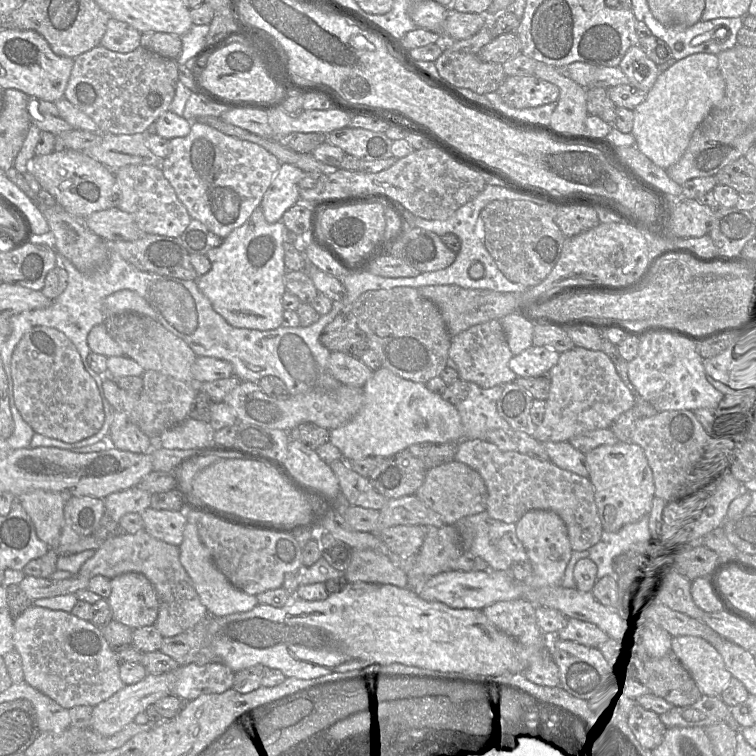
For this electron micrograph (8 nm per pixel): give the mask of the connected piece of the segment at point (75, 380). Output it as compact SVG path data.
M34 326L17 344L10 368L16 408L35 433L75 443L100 431L104 410L98 387L64 333L56 328Z

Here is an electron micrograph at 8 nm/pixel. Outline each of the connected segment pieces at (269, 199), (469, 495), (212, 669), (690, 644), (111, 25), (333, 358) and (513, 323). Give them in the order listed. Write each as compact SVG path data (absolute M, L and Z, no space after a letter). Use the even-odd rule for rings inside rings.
M280 164L260 203L268 223L280 221L285 211L299 201L298 182L305 173L294 165Z
M457 460L428 469L415 495L427 507L439 513L445 524L454 524L487 508L488 492L483 478L476 470Z
M222 662L205 665L188 664L174 670L173 695L184 702L204 694L223 693L233 688L235 674Z
M673 637L671 652L689 672L703 695L719 697L733 677L719 652L701 637Z
M110 18L100 45L111 51L128 53L141 47L141 35L128 23Z
M343 352L330 353L328 369L341 384L353 387L363 387L374 372L360 358Z
M518 311L499 320L508 346L513 355L518 355L533 345L534 324Z

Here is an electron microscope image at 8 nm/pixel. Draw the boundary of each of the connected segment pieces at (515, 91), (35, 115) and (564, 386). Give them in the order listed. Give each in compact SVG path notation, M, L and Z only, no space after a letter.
M535 75L506 76L496 91L502 101L511 108L533 108L553 102L559 98L559 88Z
M29 96L27 111L31 124L36 125L42 132L50 132L55 136L72 130L72 126L60 115L56 104L35 96Z
M574 346L560 353L548 376L550 391L544 417L541 423L531 429L531 434L541 443L568 441L585 431L608 428L636 402L636 394L631 385L622 381L613 362L601 350Z

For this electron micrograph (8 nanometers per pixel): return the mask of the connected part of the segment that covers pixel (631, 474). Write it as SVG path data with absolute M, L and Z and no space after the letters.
M630 441L600 445L585 454L585 464L594 488L595 504L603 531L616 532L624 525L636 522L649 514L655 493L655 481L645 453L639 445Z

